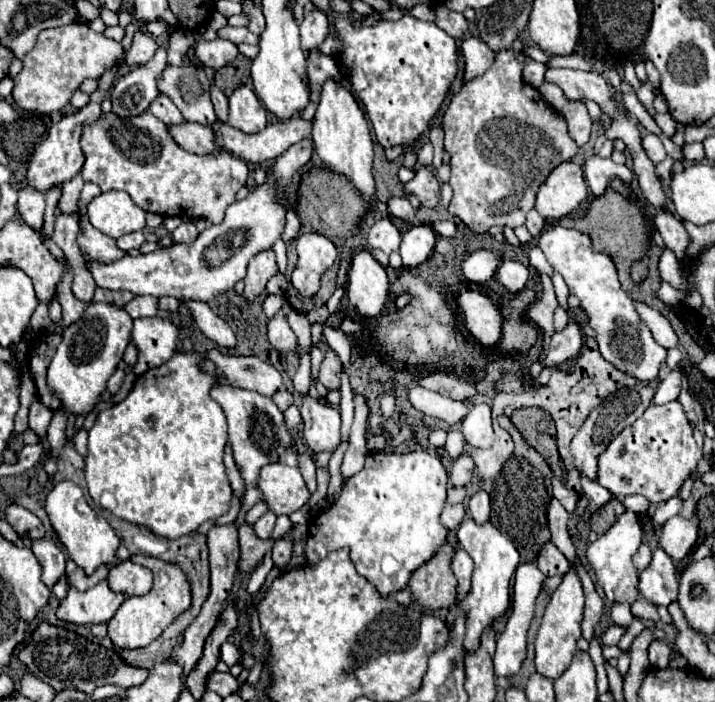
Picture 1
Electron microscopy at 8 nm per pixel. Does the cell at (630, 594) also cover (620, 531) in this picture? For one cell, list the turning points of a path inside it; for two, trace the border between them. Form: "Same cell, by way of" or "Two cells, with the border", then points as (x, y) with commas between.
Same cell, by way of (621, 563)

